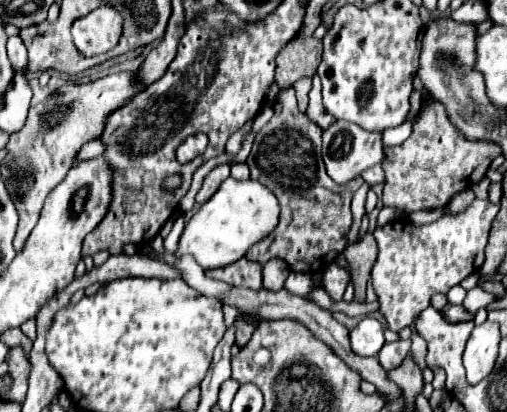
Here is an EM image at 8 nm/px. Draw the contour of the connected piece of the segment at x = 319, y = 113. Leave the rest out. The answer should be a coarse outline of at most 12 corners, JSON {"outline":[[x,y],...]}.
{"outline":[[314,76],[306,116],[326,130],[334,116],[322,106],[320,80]]}

